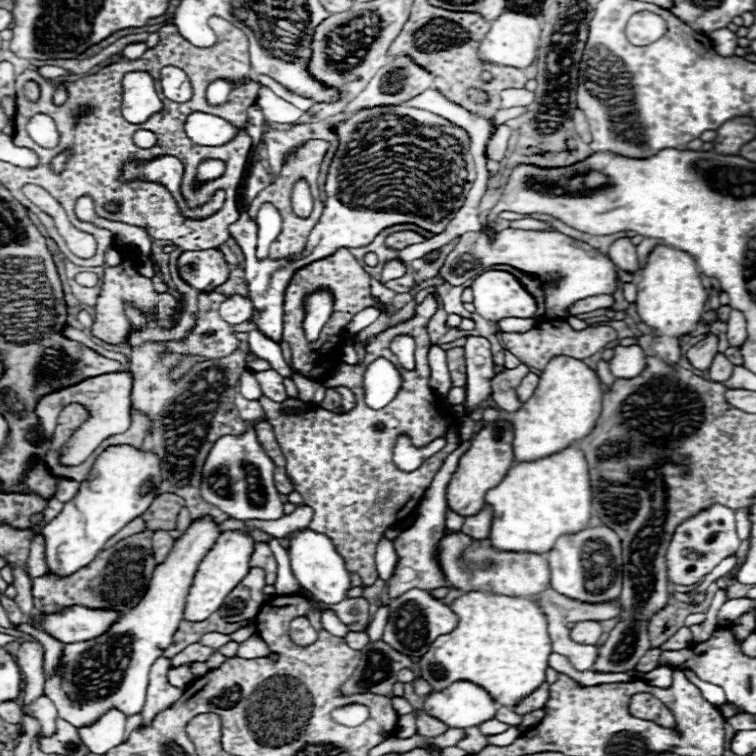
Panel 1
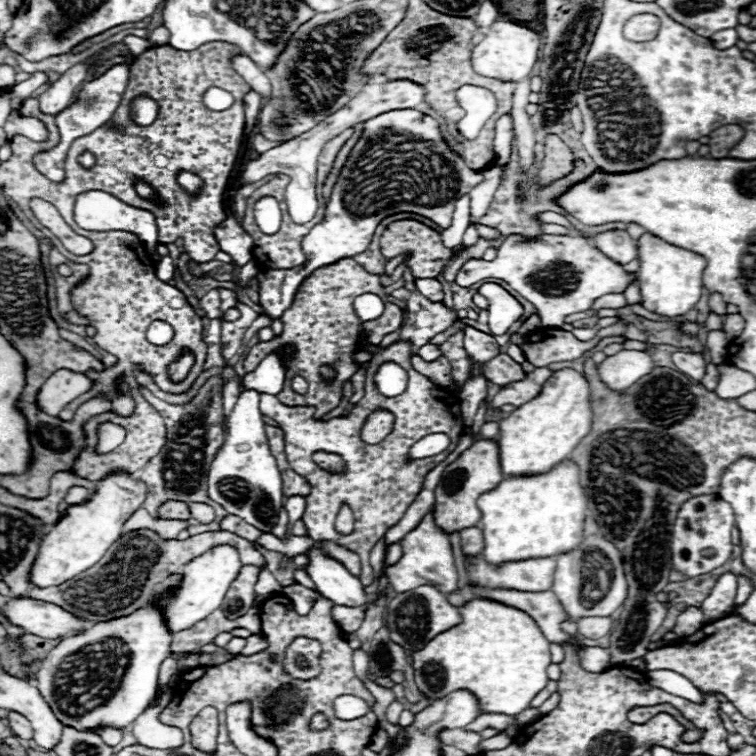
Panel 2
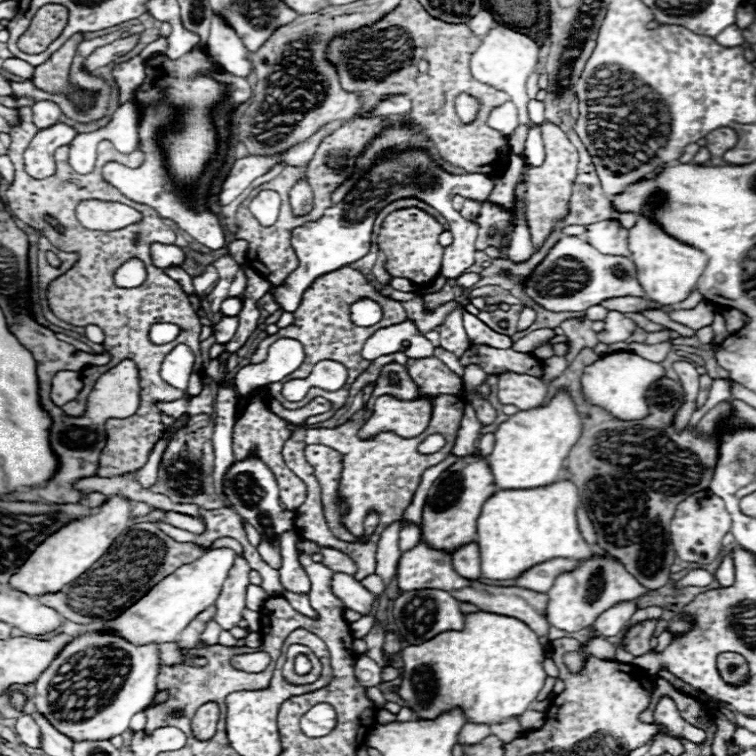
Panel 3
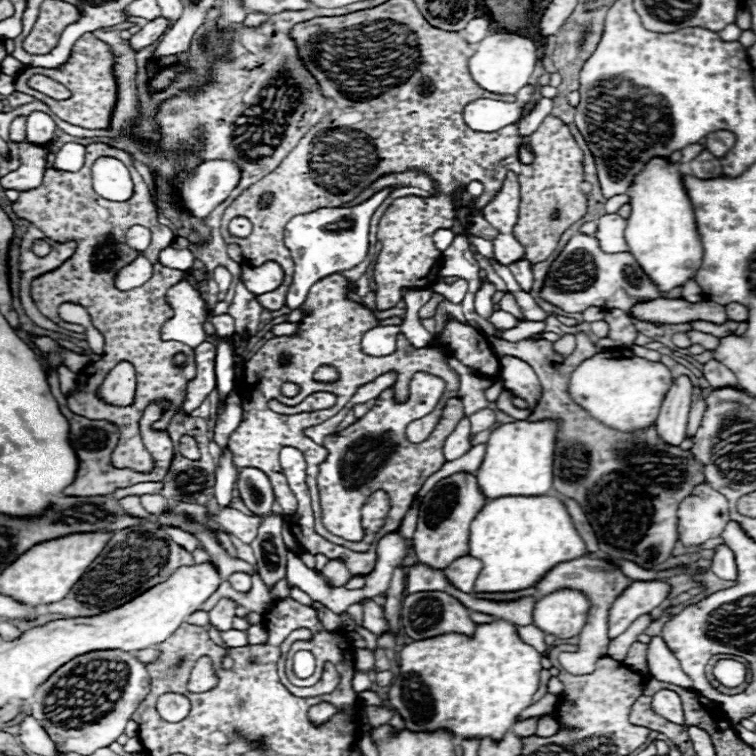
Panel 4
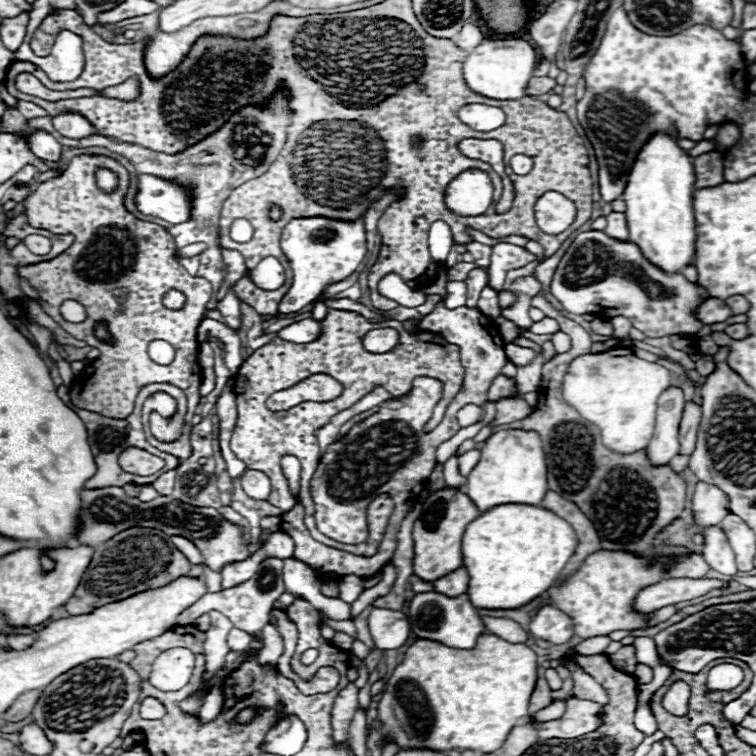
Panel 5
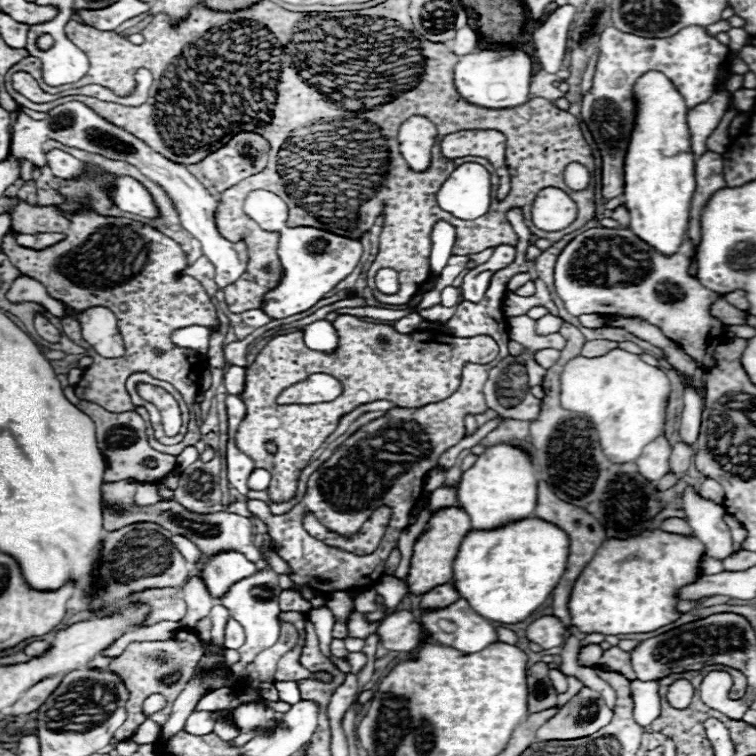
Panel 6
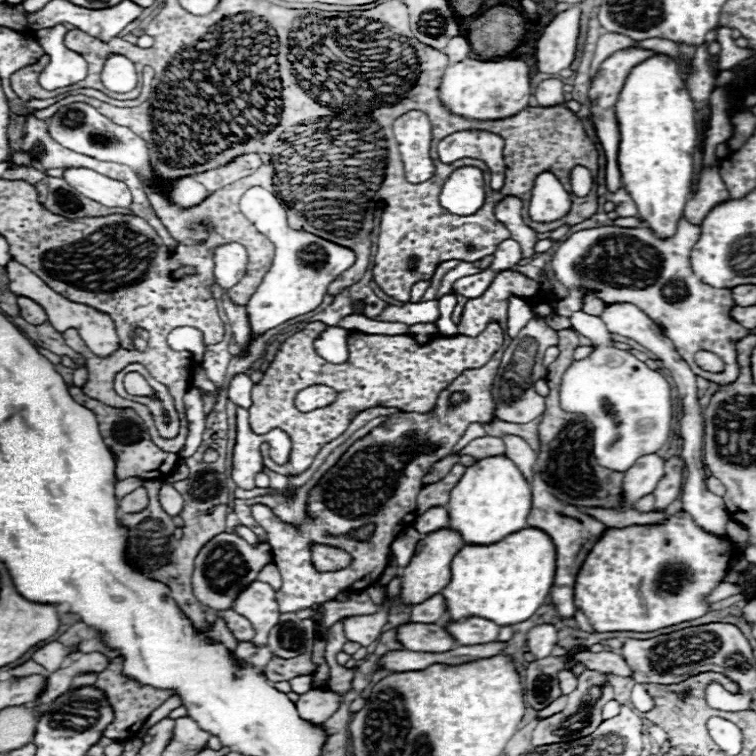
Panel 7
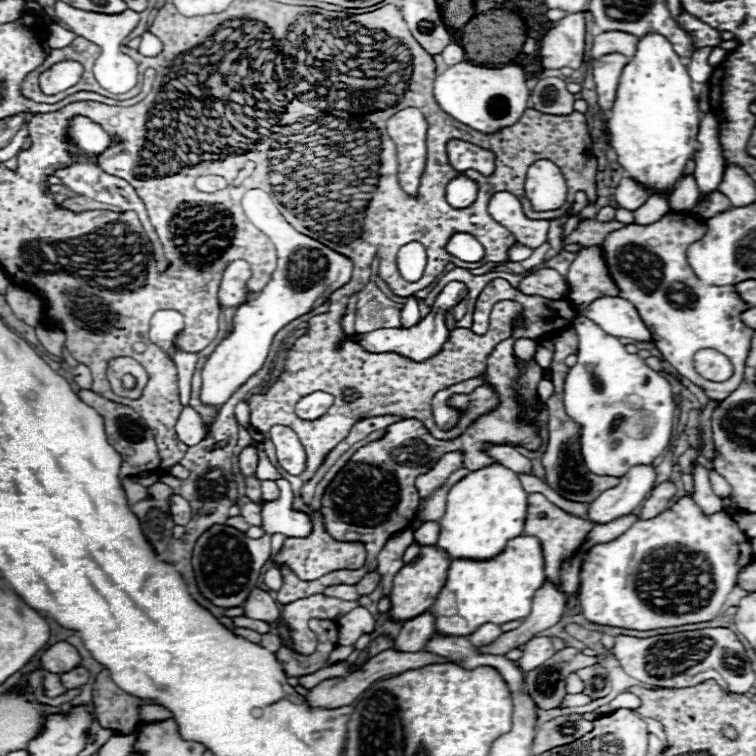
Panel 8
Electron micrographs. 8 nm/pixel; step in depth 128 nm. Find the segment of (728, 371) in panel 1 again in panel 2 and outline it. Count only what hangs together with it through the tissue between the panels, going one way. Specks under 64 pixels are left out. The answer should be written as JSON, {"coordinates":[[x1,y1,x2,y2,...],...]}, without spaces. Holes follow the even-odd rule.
{"coordinates":[[710,362,710,364,706,366,706,374,704,374,704,378,700,380,700,384,702,384,702,386,706,386,708,390,716,390,716,386,718,386,718,380,720,380,718,366]]}

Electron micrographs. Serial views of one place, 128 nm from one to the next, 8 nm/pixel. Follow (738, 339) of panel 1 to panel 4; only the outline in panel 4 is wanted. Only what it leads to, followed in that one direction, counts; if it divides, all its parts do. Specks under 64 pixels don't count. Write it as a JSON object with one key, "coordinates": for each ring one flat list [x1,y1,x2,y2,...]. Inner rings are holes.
{"coordinates":[[728,304,726,314,728,314,728,320,734,320,734,322,746,322,748,320,748,308,742,304]]}

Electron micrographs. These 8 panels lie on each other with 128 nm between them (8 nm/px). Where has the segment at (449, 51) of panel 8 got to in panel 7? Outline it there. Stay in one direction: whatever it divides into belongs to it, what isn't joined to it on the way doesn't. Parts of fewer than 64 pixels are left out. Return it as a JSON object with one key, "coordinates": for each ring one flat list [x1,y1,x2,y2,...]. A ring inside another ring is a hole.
{"coordinates":[[456,36,454,40,450,40,450,44,446,46,446,56,450,62,462,62,464,58,472,56,472,48,470,42,464,36]]}

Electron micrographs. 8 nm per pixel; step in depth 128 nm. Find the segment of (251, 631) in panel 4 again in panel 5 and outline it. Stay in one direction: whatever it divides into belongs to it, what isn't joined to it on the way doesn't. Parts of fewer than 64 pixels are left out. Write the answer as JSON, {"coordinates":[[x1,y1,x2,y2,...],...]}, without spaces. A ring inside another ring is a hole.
{"coordinates":[[268,624,268,626,262,628,262,632,260,632,260,640,262,640,260,662,262,662,262,664,276,664,276,660,278,660,280,654,284,652,284,644,282,644,280,632,278,632,272,624]]}

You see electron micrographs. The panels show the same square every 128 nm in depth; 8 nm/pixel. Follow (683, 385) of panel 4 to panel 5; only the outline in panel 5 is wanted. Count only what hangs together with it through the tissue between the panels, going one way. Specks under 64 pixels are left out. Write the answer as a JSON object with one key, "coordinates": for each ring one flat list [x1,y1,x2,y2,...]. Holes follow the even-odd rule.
{"coordinates":[[676,386,666,388,662,396,658,398,658,412,656,412,656,428,654,436,648,444,648,458,654,464,666,464,680,452,680,442,678,442,678,430,680,430,680,420,684,412,684,392]]}

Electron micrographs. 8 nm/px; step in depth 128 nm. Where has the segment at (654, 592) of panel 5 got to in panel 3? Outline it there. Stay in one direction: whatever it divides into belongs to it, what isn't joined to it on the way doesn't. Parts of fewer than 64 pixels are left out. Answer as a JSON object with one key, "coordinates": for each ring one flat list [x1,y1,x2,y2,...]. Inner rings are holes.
{"coordinates":[[622,602,622,604,616,604,612,606,610,610,602,612,602,616,596,618,596,622,590,626,592,630,596,630,598,634,602,636,618,636,626,622,630,620,630,616,636,612,636,604,634,602]]}

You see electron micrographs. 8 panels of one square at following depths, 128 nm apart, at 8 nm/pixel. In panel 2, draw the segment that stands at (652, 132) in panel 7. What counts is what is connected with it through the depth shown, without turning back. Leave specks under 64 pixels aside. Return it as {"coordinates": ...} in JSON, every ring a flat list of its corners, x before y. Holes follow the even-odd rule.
{"coordinates":[[644,234,638,240,638,286,642,294,642,306,654,314,676,318,688,314,696,308,696,302,702,296,702,272,706,268,706,260,696,252,682,250,672,246,652,234]]}

